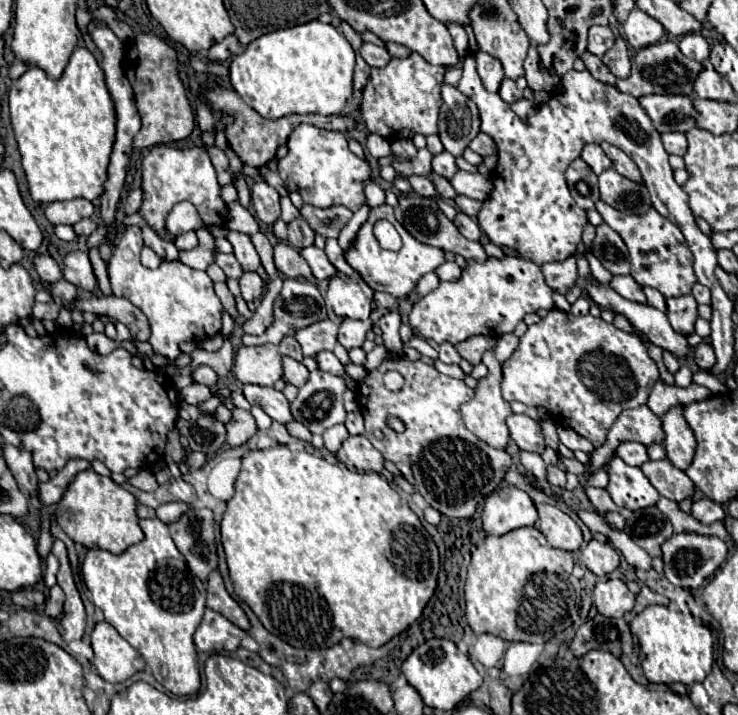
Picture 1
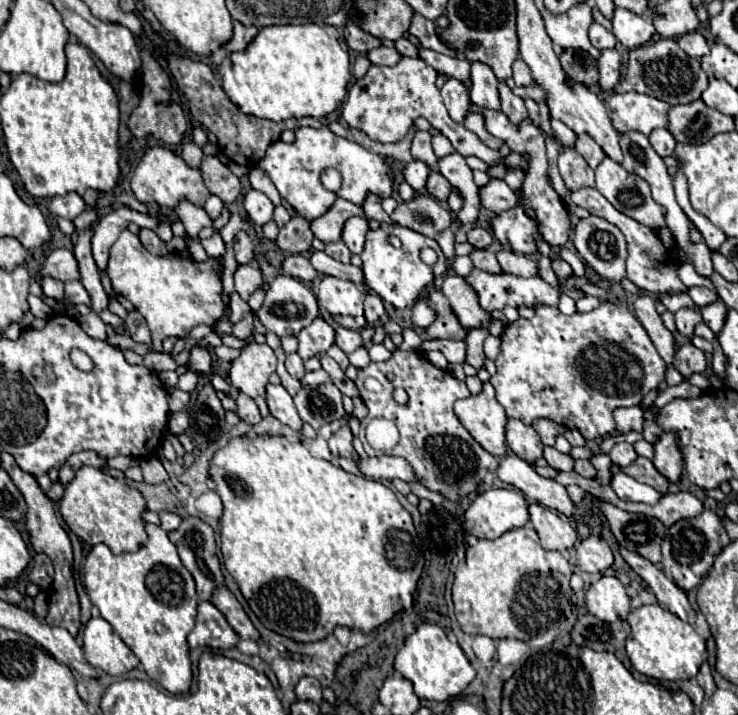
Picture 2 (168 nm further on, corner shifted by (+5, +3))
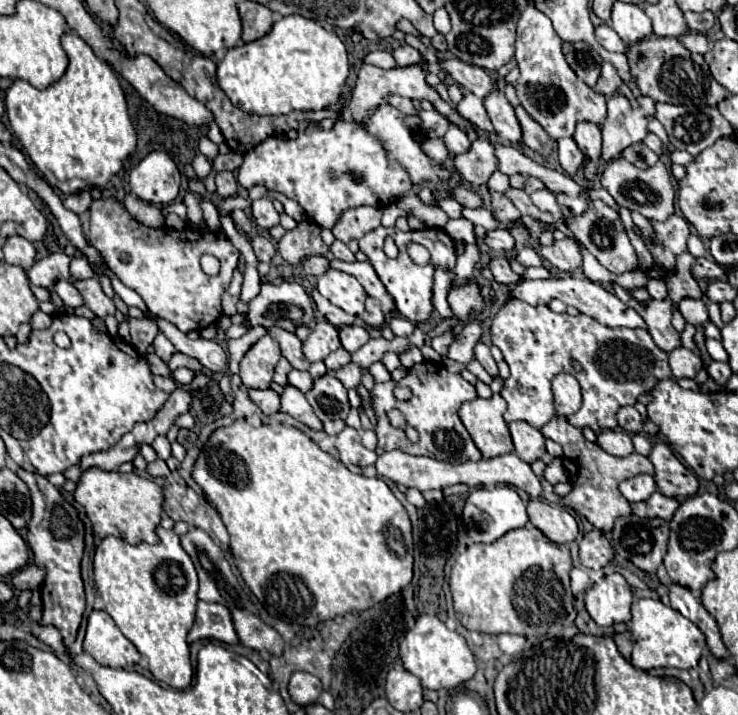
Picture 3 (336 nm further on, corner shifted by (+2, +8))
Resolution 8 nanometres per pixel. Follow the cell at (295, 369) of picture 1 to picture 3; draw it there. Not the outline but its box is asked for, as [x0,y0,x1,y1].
[270,327,310,371]

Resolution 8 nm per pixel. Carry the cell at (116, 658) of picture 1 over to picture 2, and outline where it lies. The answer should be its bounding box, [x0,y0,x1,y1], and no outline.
[83,618,139,676]

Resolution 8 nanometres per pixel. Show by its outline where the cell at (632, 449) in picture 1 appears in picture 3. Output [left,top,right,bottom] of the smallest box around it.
[596,431,634,457]

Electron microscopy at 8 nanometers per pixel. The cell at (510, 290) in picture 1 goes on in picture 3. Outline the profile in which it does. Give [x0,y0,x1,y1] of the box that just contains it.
[512,279,646,329]

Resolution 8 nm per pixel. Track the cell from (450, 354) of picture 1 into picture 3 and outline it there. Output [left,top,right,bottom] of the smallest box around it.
[448,319,482,363]

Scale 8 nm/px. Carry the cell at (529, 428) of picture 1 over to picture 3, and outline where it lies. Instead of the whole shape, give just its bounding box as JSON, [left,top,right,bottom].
[510,421,546,463]

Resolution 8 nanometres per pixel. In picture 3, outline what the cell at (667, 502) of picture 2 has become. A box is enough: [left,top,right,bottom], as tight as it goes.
[632,493,678,521]

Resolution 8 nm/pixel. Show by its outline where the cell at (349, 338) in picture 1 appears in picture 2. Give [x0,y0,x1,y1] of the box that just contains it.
[335,326,363,354]

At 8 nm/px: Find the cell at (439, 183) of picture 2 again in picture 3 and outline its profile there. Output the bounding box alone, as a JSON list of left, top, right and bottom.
[454,187,482,209]

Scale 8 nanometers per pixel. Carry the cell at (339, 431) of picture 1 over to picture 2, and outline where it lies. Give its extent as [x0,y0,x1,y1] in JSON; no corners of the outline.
[329,426,357,458]

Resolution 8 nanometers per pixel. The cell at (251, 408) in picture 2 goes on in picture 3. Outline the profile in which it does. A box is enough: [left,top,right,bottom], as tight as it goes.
[250,389,280,415]

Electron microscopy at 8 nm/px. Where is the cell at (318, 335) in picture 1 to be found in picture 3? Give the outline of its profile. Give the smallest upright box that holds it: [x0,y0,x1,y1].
[304,321,342,363]

